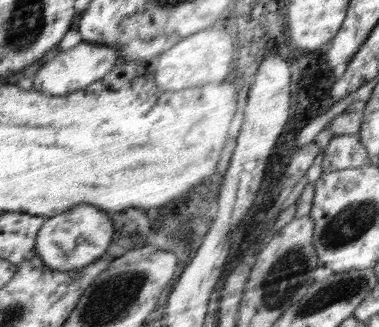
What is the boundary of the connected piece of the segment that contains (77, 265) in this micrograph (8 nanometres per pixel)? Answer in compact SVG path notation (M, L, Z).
M81 205L57 217L46 218L37 232L34 250L55 271L81 270L101 259L111 243L113 233L113 225L103 211L91 205Z

